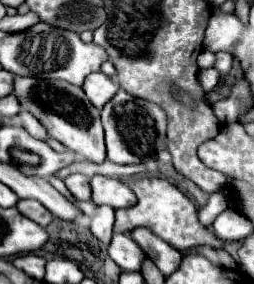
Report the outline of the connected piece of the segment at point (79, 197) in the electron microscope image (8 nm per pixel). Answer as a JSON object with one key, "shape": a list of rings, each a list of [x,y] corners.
{"shape":[[[76,173],[76,175],[70,175],[66,179],[66,185],[76,201],[88,201],[90,199],[90,177]]]}

